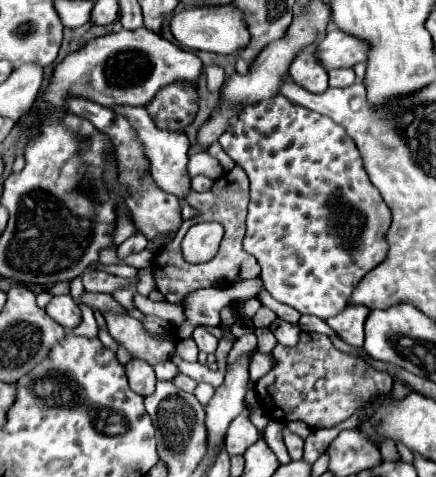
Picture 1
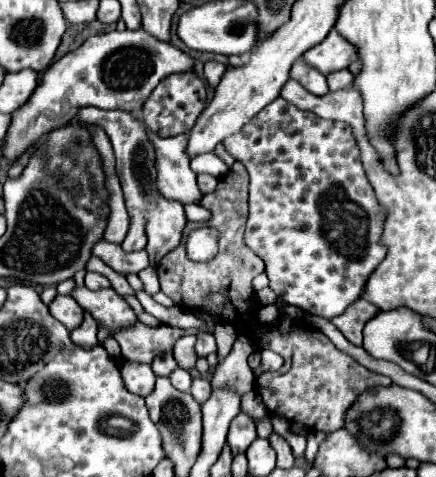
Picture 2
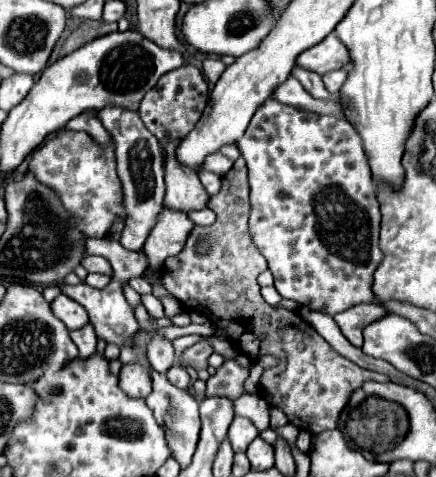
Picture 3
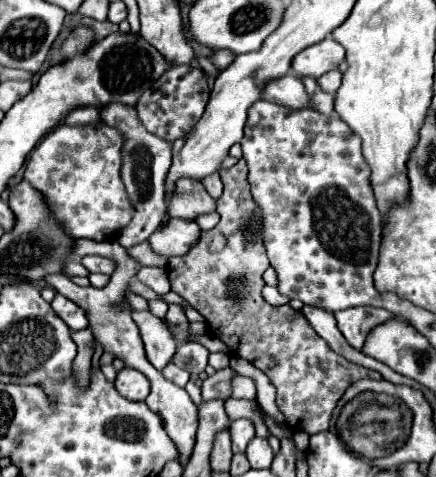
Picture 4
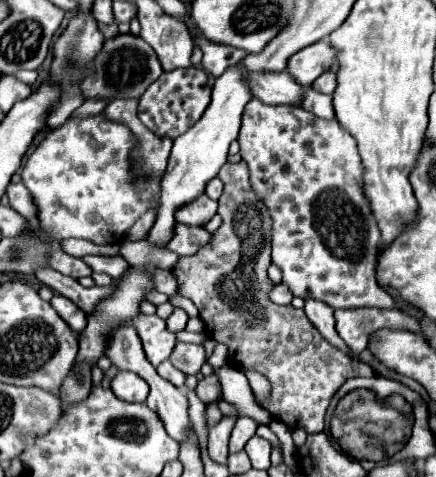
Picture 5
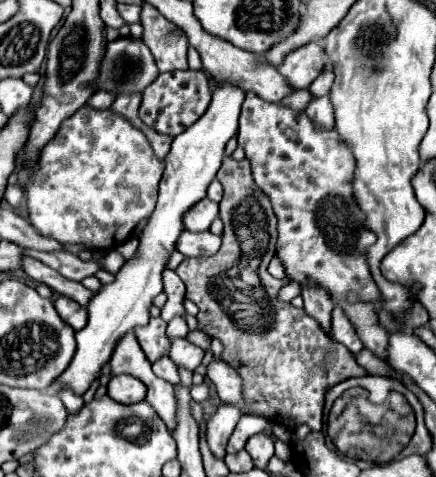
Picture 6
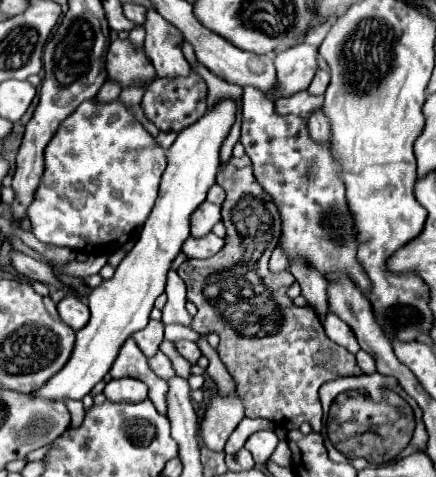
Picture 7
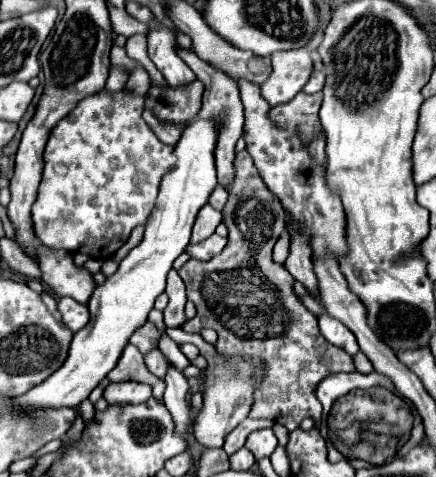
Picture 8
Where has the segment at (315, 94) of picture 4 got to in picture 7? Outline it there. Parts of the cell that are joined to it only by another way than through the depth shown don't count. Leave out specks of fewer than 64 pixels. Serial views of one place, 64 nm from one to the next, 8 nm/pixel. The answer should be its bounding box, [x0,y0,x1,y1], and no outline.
[308,110,330,144]

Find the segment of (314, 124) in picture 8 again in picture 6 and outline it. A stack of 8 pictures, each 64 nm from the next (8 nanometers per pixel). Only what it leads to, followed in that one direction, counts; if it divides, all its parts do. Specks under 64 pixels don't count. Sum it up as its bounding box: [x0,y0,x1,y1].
[280,90,312,112]

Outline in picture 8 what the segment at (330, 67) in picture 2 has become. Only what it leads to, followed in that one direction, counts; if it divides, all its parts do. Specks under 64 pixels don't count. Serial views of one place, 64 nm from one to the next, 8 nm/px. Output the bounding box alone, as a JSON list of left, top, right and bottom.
[260,48,312,108]

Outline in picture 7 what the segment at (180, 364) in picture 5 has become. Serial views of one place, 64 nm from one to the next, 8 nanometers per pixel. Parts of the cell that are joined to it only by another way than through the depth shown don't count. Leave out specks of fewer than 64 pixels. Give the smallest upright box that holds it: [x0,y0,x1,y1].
[176,340,200,364]

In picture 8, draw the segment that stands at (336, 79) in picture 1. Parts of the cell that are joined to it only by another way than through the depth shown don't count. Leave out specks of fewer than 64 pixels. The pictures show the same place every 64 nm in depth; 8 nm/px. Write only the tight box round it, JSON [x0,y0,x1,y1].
[304,72,324,94]

